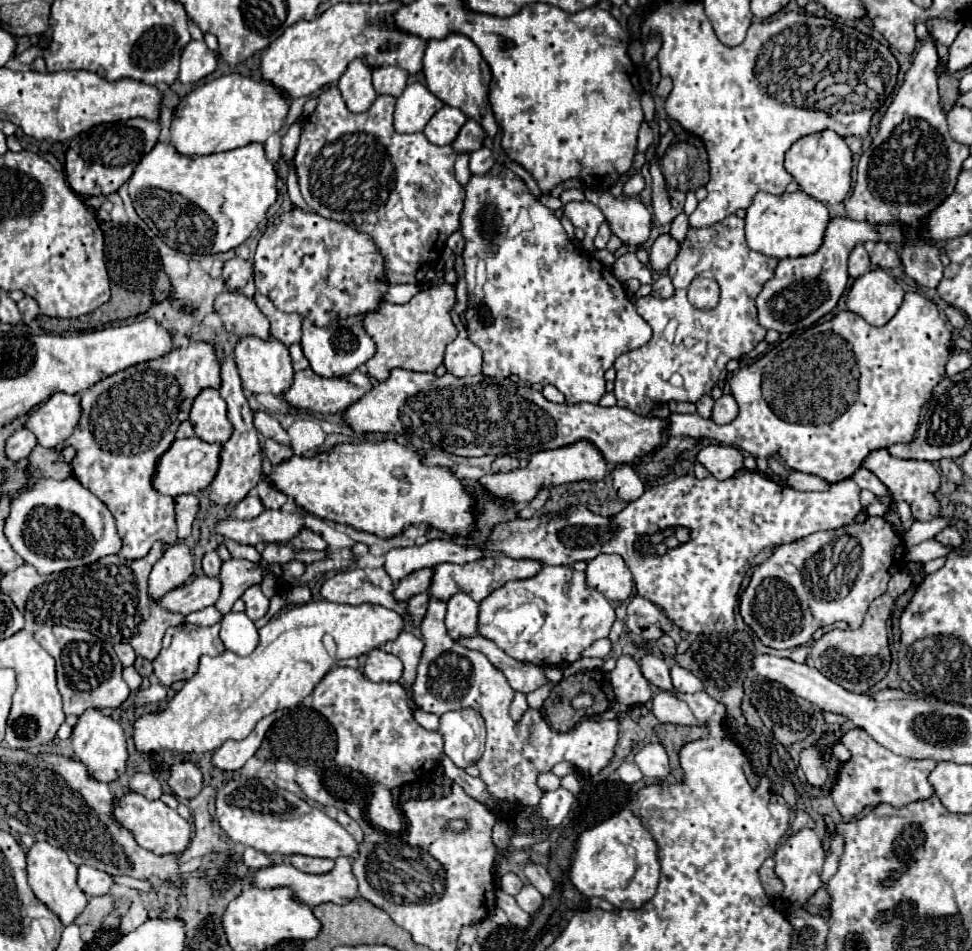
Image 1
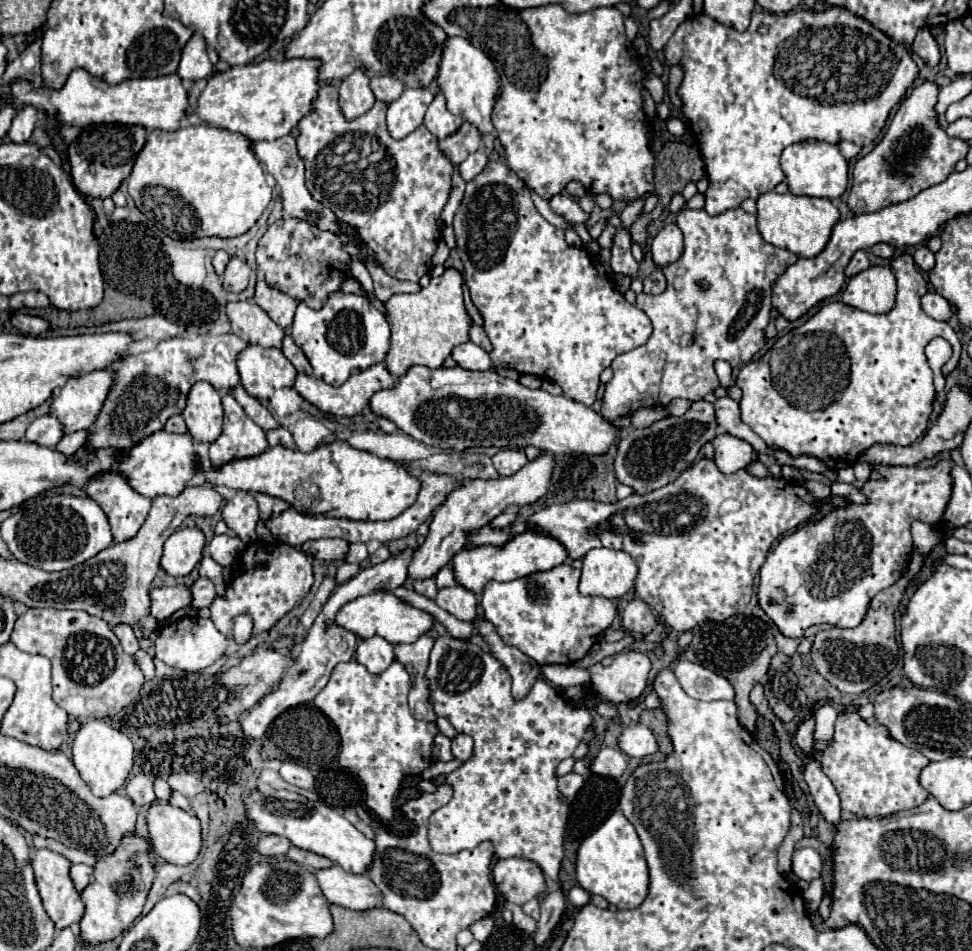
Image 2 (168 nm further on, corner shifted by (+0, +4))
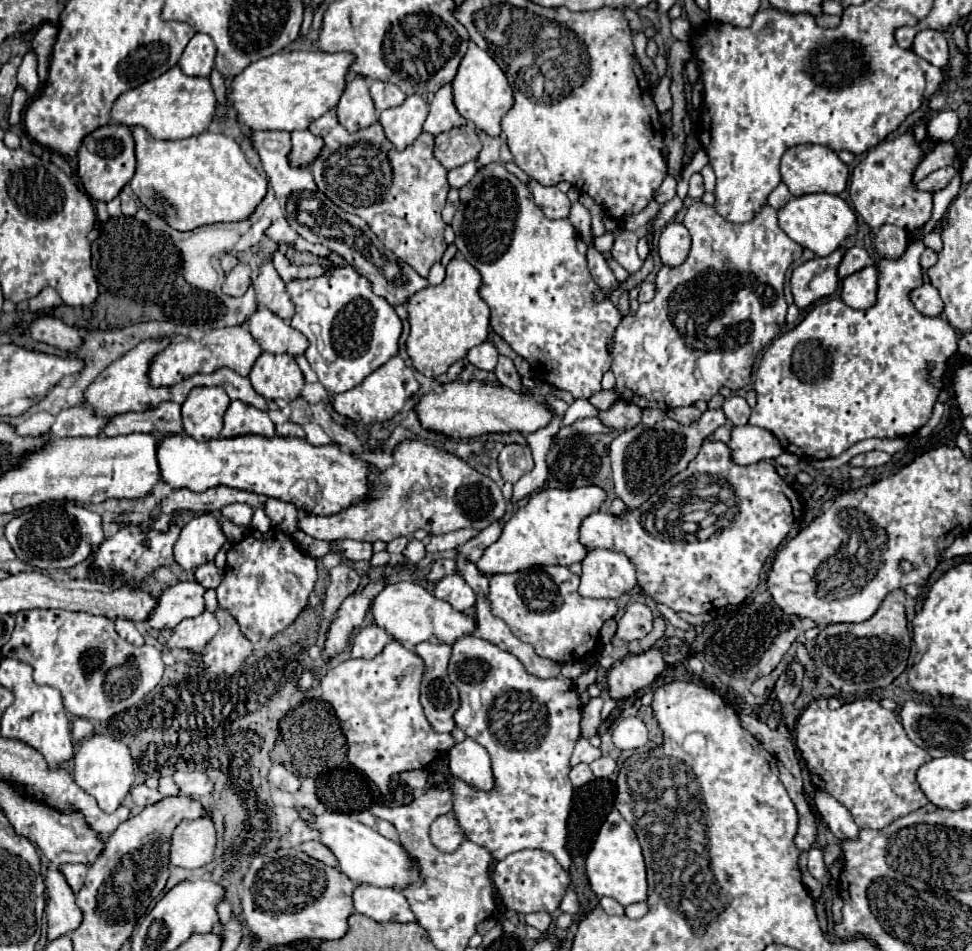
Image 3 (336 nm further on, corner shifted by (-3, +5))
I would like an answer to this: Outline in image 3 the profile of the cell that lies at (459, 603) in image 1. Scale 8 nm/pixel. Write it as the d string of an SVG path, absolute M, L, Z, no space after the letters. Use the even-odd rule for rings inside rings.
M448 575L446 579L436 583L434 595L446 603L450 603L456 611L464 613L476 603L474 591L468 587L468 583L460 575Z

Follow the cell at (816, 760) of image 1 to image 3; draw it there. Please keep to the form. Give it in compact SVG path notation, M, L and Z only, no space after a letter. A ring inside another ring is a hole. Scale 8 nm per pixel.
M816 791L816 809L836 839L844 841L844 839L858 835L858 825L854 823L850 811L838 799L834 799L830 793Z

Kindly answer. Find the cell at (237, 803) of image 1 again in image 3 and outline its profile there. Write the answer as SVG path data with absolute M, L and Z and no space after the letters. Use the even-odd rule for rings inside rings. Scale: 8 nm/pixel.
M296 807L300 819L308 823L310 829L316 829L320 833L320 843L324 843L338 859L340 869L356 883L368 883L376 887L394 887L402 889L414 879L418 879L418 871L414 869L414 861L406 855L406 851L396 843L382 835L378 835L374 829L362 825L360 821L354 821L346 813L336 811L324 811L314 813L306 807Z

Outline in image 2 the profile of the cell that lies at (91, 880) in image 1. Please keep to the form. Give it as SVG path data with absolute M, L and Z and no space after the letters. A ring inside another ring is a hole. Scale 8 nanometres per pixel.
M71 864L69 876L71 876L75 888L81 892L81 890L85 890L87 884L93 882L93 868L87 864Z

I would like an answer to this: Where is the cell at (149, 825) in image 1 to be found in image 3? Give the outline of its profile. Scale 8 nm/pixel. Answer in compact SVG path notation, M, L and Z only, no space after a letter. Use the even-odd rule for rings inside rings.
M210 817L184 819L178 823L170 841L170 863L184 869L196 869L212 861L216 831Z

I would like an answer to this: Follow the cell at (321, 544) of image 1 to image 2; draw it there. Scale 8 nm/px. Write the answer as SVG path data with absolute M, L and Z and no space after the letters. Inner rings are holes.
M323 538L323 540L309 540L301 546L301 550L309 556L317 556L317 560L333 562L343 560L349 550L349 542L343 538Z

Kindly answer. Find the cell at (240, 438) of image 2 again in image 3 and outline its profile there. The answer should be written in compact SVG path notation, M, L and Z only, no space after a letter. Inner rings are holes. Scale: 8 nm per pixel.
M232 401L224 415L224 429L220 437L232 439L242 435L274 437L274 423L266 411L258 411L256 407L250 407L242 401Z

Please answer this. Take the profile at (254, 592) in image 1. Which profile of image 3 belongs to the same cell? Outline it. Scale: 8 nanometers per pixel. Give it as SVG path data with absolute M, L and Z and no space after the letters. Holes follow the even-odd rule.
M250 531L242 541L228 545L224 579L216 587L218 607L236 619L246 639L258 643L284 631L296 619L306 607L314 583L316 561L300 551L288 533Z

